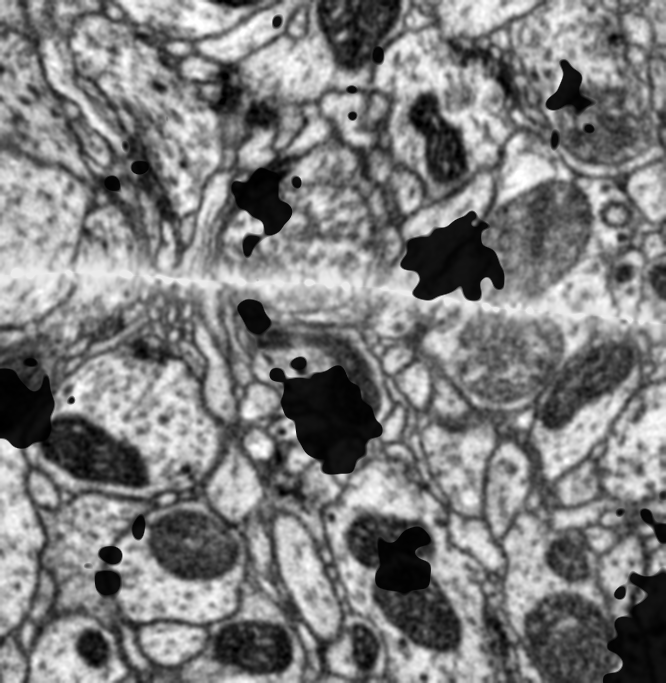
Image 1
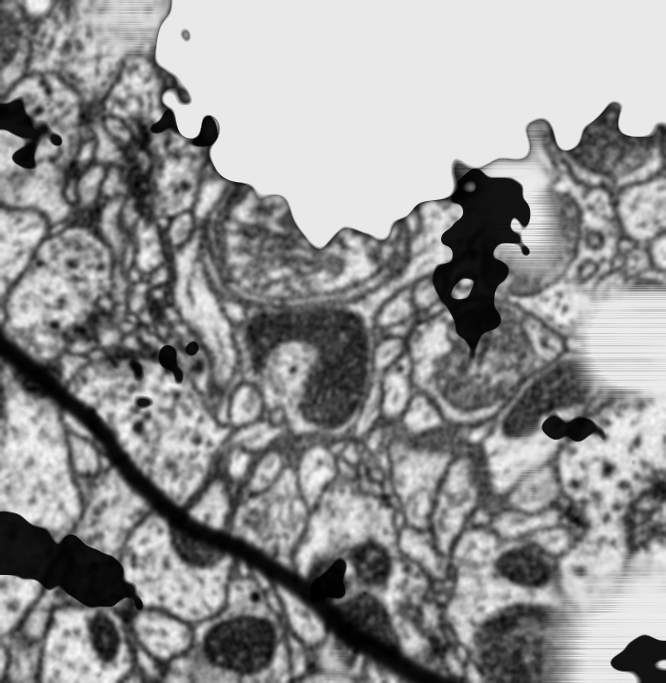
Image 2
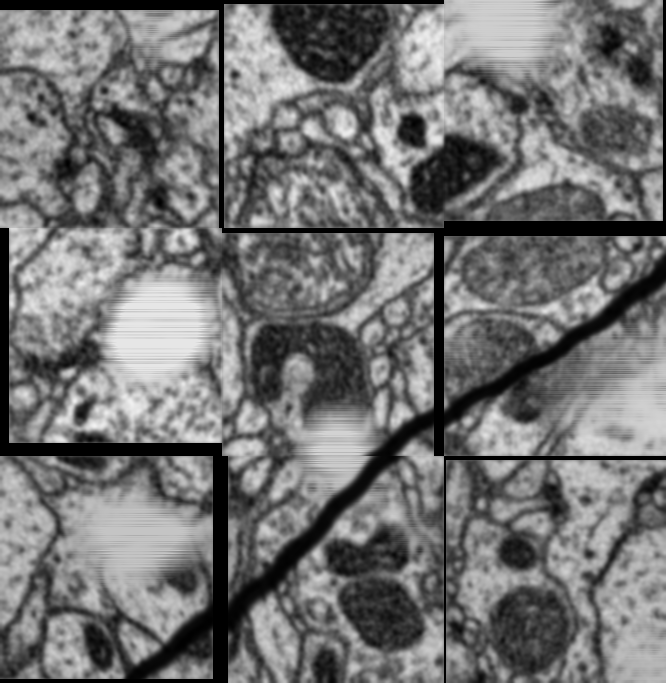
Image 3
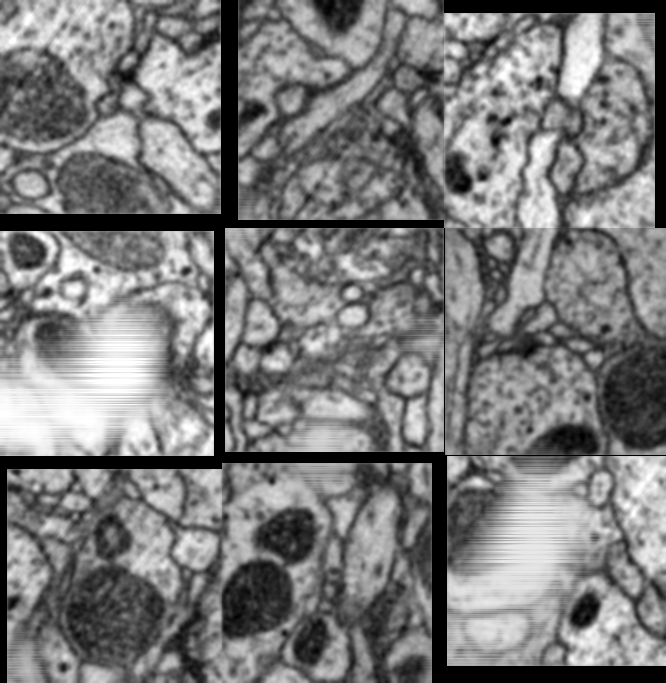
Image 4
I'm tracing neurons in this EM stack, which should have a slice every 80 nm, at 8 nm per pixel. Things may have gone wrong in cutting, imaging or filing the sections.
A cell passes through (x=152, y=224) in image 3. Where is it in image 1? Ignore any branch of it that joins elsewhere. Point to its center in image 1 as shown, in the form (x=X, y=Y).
(x=167, y=256)

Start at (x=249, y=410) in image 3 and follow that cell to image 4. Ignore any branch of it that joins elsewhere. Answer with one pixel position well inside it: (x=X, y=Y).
(x=410, y=376)

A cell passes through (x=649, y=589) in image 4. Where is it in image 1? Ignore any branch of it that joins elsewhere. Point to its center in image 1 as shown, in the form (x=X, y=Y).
(x=11, y=661)

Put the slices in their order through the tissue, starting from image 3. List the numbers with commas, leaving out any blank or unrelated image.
3, 2, 1, 4

